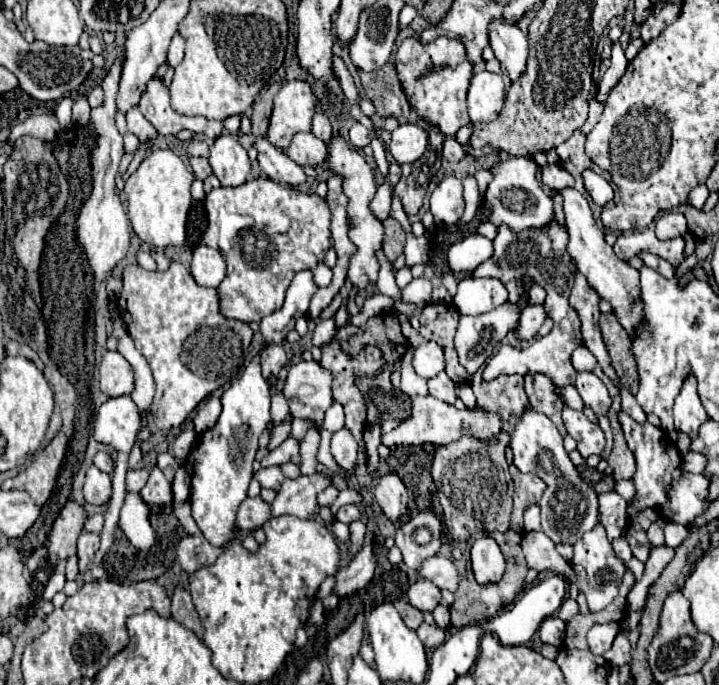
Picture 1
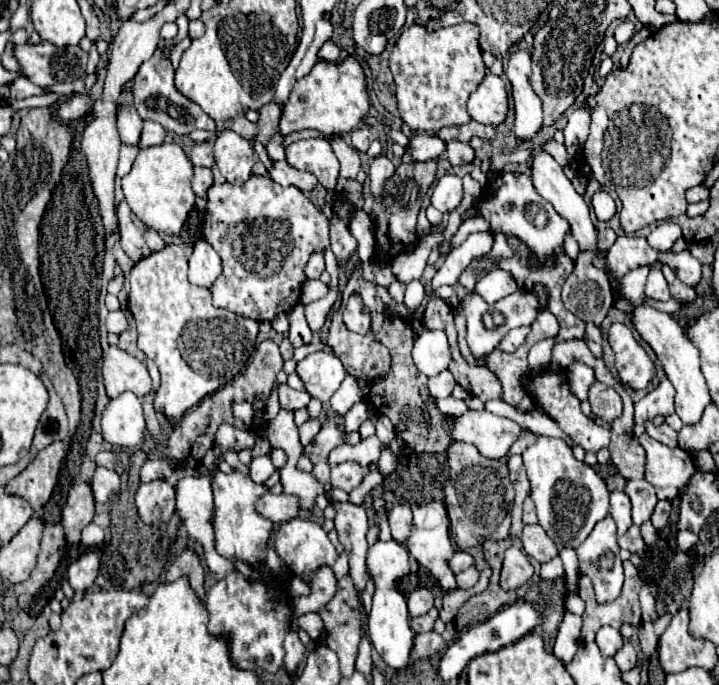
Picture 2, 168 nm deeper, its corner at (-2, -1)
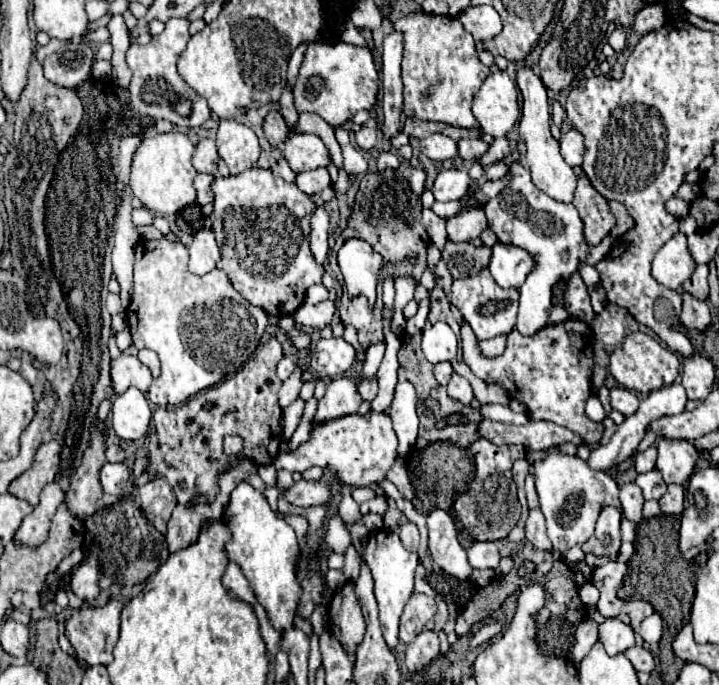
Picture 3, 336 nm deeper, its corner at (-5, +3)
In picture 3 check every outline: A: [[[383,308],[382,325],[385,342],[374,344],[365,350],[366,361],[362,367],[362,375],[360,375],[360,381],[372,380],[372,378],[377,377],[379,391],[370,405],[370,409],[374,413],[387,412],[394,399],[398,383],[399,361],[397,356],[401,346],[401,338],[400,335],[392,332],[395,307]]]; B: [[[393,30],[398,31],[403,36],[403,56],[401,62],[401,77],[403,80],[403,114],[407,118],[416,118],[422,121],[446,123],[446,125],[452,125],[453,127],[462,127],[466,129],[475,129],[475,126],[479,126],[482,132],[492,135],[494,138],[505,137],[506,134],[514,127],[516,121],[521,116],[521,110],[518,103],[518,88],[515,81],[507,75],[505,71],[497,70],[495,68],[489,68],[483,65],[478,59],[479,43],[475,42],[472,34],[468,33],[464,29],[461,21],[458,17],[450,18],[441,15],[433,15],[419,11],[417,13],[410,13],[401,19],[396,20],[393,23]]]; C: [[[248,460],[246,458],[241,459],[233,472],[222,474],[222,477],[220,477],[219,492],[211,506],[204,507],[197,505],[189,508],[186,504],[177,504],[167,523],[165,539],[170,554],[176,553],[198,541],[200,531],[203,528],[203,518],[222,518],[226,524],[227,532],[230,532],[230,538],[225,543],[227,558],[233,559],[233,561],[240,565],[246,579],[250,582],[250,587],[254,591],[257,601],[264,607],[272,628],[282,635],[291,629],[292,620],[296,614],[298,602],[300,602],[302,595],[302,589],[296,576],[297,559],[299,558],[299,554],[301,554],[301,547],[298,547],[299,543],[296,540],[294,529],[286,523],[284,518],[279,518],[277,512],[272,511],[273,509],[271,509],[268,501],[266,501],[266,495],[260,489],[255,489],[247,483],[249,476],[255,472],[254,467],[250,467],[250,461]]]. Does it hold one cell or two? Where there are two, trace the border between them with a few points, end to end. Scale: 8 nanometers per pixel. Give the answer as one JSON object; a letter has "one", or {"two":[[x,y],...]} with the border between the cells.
{"A":{"two":[[385,342],[383,356],[376,373],[377,376]]},"B":{"two":[[492,68],[472,98],[470,110],[479,125]]},"C":{"two":[[246,481],[240,480],[234,485],[222,510],[222,517]]}}

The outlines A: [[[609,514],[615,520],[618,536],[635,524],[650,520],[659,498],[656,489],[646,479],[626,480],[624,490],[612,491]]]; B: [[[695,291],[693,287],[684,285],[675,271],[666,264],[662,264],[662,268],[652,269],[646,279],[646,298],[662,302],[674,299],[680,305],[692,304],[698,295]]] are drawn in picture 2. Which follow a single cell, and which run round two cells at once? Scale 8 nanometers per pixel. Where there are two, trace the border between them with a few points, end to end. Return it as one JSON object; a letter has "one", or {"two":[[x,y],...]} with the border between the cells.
{"A":{"two":[[624,489],[631,503],[631,519],[634,523]]},"B":{"two":[[662,268],[661,272],[672,298]]}}

